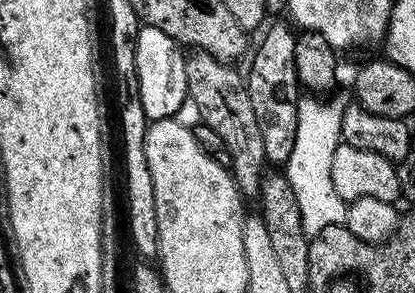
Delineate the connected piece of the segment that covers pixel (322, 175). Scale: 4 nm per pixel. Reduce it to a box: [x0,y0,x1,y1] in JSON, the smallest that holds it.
[283,92,351,238]

